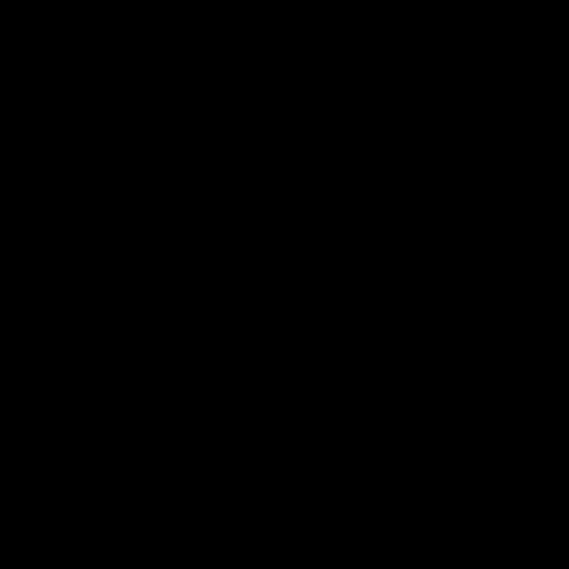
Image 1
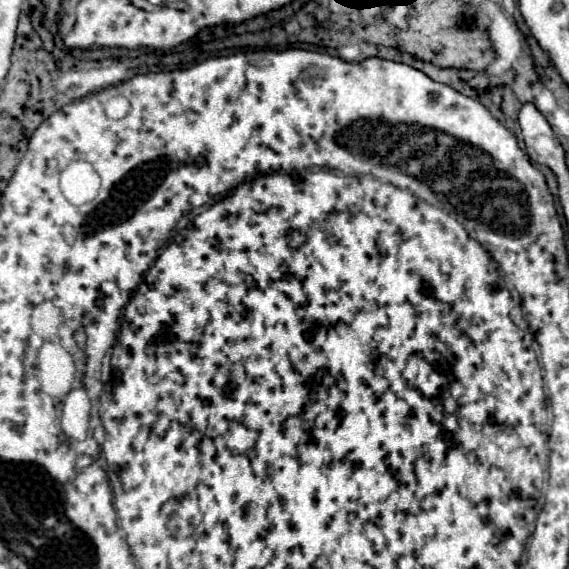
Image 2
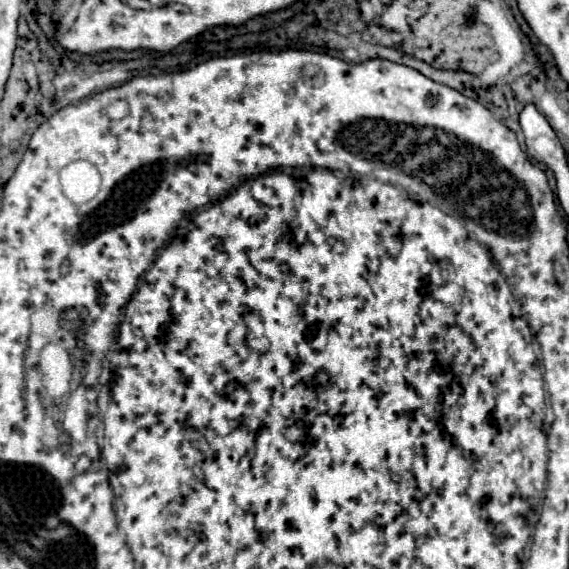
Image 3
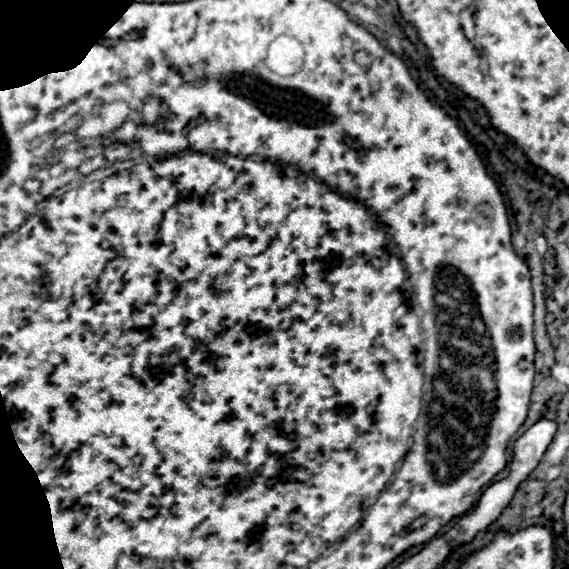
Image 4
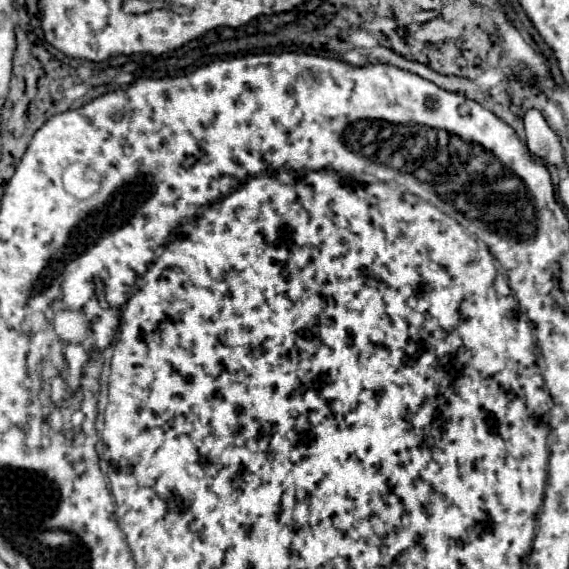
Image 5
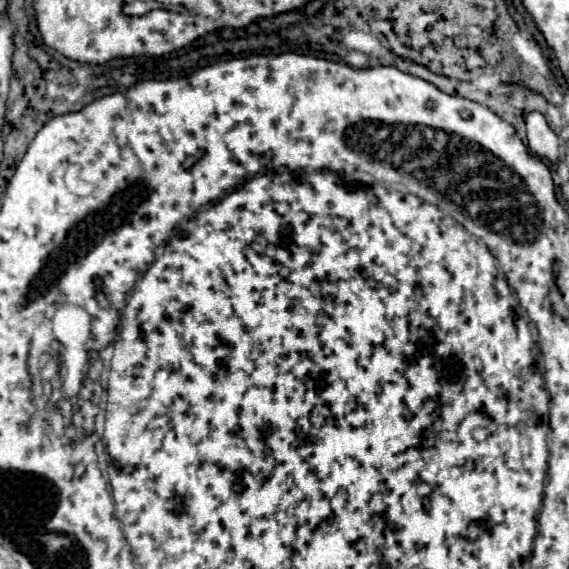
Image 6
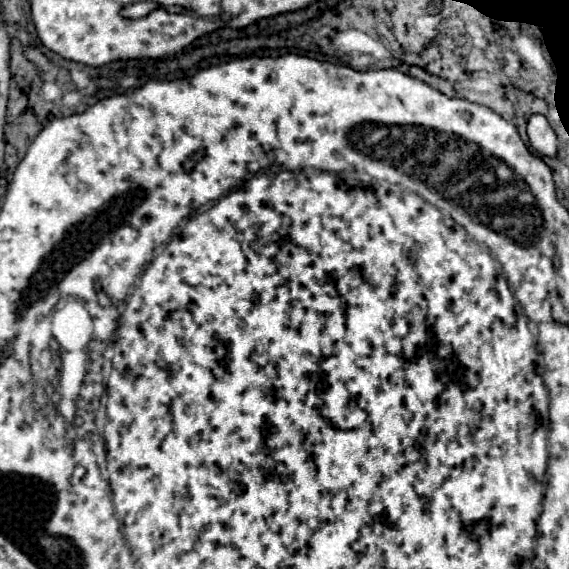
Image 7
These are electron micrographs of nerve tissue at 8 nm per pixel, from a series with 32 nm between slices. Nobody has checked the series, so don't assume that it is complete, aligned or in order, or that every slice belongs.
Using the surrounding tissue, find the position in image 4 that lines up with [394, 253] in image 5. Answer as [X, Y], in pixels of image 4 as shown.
[362, 368]

